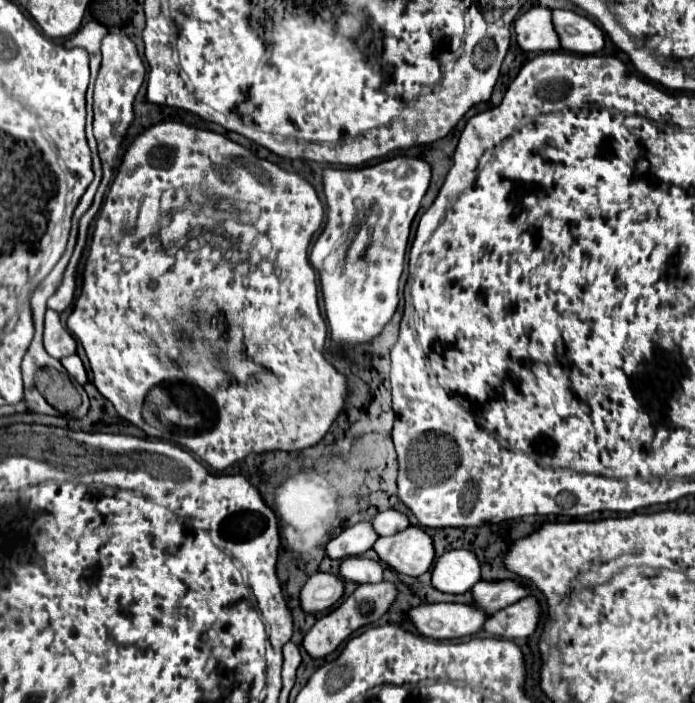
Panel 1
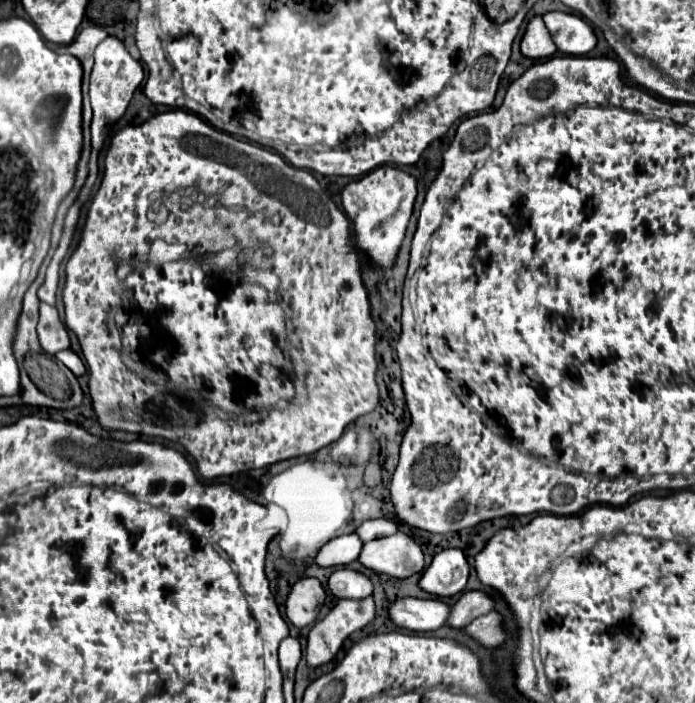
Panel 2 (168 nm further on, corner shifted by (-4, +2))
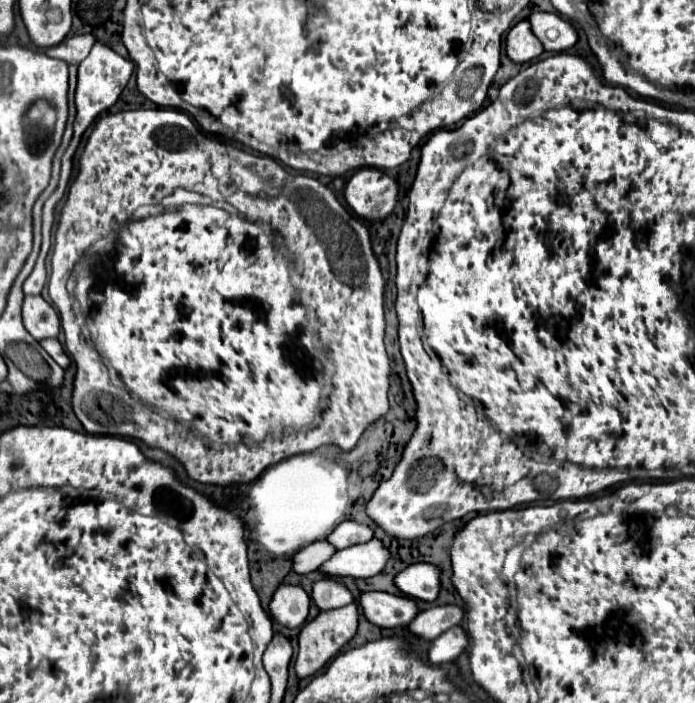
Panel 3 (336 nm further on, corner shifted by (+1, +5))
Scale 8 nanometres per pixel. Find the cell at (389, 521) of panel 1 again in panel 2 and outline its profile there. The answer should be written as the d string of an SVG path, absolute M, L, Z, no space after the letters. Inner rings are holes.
M370 519L370 521L364 521L360 527L356 527L354 533L366 543L366 541L372 541L372 539L394 535L396 531L398 531L398 527L388 519Z

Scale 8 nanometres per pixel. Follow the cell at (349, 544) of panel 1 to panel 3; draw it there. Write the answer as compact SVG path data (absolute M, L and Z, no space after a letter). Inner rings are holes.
M327 540L313 542L293 556L293 570L297 574L309 574L317 570L323 562L327 562L335 552L337 550L333 550L333 546L329 546Z

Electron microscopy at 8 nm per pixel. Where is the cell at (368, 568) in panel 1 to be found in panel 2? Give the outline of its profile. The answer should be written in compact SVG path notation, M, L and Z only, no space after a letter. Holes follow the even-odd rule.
M338 569L328 579L328 591L336 599L364 599L372 595L372 581L358 571Z

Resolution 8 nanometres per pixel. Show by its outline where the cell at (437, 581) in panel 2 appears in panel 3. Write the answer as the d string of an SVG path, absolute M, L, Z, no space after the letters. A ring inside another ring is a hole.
M417 562L399 572L395 584L409 598L433 602L441 590L441 574L443 570L437 564Z

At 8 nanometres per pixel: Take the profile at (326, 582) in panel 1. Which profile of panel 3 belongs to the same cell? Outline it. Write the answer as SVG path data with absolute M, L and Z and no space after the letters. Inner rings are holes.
M281 584L273 594L269 610L279 624L287 628L299 628L307 620L309 604L311 598L301 586Z

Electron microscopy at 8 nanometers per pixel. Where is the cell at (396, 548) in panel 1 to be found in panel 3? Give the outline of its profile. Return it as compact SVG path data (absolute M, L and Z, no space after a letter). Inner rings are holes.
M373 538L365 544L349 546L345 550L335 552L333 558L327 560L319 570L323 570L329 576L371 578L381 574L389 560L391 560L391 554L387 546L379 538Z

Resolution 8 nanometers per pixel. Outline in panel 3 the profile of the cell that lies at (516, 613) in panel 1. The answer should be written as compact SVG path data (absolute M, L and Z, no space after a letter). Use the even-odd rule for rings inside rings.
M453 626L447 632L443 632L437 640L433 640L429 650L429 662L431 664L447 664L457 660L465 648L469 646L469 636L461 626Z

